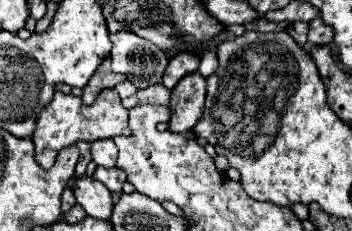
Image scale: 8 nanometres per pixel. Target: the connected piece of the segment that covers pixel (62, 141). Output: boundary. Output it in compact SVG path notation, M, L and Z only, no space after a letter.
M106 88L98 94L92 106L82 104L78 96L56 92L54 100L44 108L40 118L36 118L36 128L32 134L32 142L36 146L36 162L42 168L50 168L58 156L58 152L66 146L72 146L80 140L84 142L94 142L102 138L114 138L114 136L126 136L130 134L128 130L128 110L120 104L120 96L116 90Z

